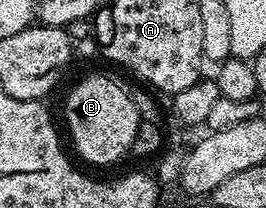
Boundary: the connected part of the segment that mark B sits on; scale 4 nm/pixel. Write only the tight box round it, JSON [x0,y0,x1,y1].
[63,74,140,166]

